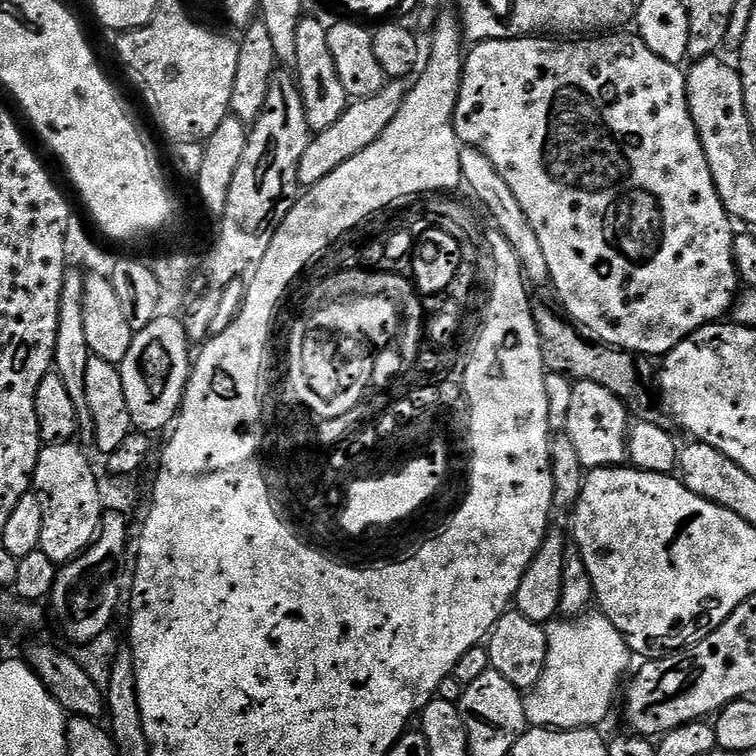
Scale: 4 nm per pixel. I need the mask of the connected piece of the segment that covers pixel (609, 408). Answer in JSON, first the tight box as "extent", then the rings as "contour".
{"extent":[566,380,630,470],"contour":[[[578,380],[573,383],[570,394],[570,414],[566,431],[570,442],[578,449],[578,458],[586,470],[620,466],[629,459],[628,435],[630,413],[620,399],[610,390],[594,382]]]}

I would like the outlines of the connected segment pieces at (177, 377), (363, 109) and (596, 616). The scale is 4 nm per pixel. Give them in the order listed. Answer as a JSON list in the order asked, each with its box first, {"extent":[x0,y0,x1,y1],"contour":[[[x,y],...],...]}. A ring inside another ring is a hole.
[{"extent":[118,315,190,434],"contour":[[[157,315],[150,326],[135,333],[125,360],[118,367],[122,390],[126,390],[126,406],[130,406],[133,429],[157,434],[175,421],[184,400],[190,371],[190,341],[183,323],[172,316]]]},{"extent":[298,82,406,190],"contour":[[[388,82],[385,83],[382,90],[378,90],[370,98],[352,100],[342,114],[342,118],[338,122],[334,122],[334,126],[330,126],[330,130],[317,132],[309,139],[306,154],[302,154],[302,162],[298,162],[298,182],[301,189],[307,190],[318,182],[322,182],[322,178],[326,178],[326,174],[334,174],[334,170],[338,170],[338,166],[342,166],[342,162],[350,162],[350,158],[354,158],[354,154],[366,150],[366,146],[370,146],[380,137],[382,130],[386,130],[386,126],[390,126],[390,122],[394,122],[394,114],[398,114],[404,101],[406,88],[405,85],[400,84],[403,83]]]},{"extent":[524,610,634,730],"contour":[[[588,610],[571,618],[553,619],[547,625],[546,631],[548,653],[546,666],[542,670],[542,678],[536,683],[536,687],[524,696],[524,709],[529,725],[533,728],[557,730],[600,726],[612,708],[612,699],[616,696],[616,690],[619,686],[621,689],[628,663],[634,660],[628,643],[624,641],[624,636],[614,626],[614,622],[610,622],[610,618],[606,618],[599,610]]]}]

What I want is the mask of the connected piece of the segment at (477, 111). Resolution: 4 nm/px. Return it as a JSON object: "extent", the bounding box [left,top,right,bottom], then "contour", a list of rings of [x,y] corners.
{"extent":[452,34,738,358],"contour":[[[600,34],[595,38],[545,38],[539,35],[520,36],[516,40],[479,41],[473,47],[476,49],[467,53],[452,121],[461,145],[482,150],[486,158],[494,162],[494,170],[502,174],[514,198],[518,198],[518,206],[526,210],[526,218],[538,234],[542,254],[546,254],[551,287],[556,287],[564,303],[563,311],[589,337],[601,344],[623,348],[625,352],[635,352],[645,358],[663,358],[670,349],[678,346],[678,342],[699,328],[723,321],[731,313],[738,295],[732,249],[734,221],[715,188],[694,118],[690,114],[685,69],[666,62],[666,58],[658,58],[658,54],[654,54],[654,50],[650,50],[650,46],[646,46],[639,36],[620,35],[624,34]]]}

